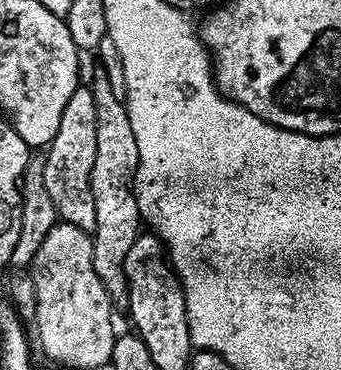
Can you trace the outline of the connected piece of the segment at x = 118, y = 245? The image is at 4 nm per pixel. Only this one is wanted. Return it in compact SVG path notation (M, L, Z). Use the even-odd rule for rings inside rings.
M98 64L90 74L88 85L96 100L96 160L92 160L92 200L96 204L96 228L92 232L92 268L100 276L106 294L115 307L130 305L130 289L124 272L124 260L132 244L136 244L143 229L142 213L138 210L134 195L134 169L138 167L136 136L132 132L132 120L128 120L126 103L116 91L116 83L108 80L108 72Z

